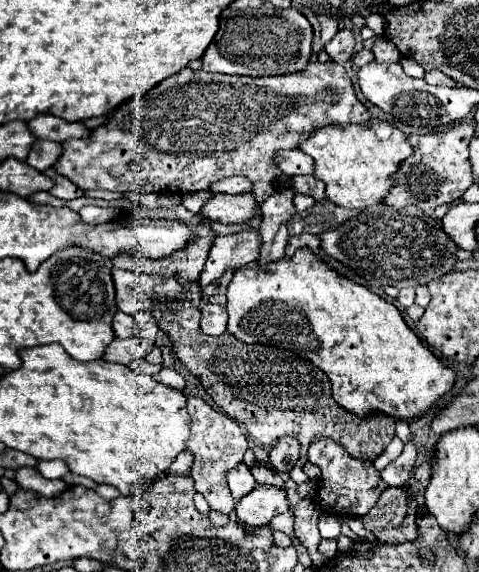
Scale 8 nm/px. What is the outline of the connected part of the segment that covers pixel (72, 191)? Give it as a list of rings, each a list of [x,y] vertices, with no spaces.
[[[52,167],[50,169],[46,169],[44,171],[52,181],[54,181],[54,187],[48,191],[50,195],[54,195],[54,197],[58,197],[58,199],[76,199],[76,197],[82,197],[82,193],[84,191],[80,191],[78,187],[74,187],[66,177],[62,177],[62,175],[58,175]]]

